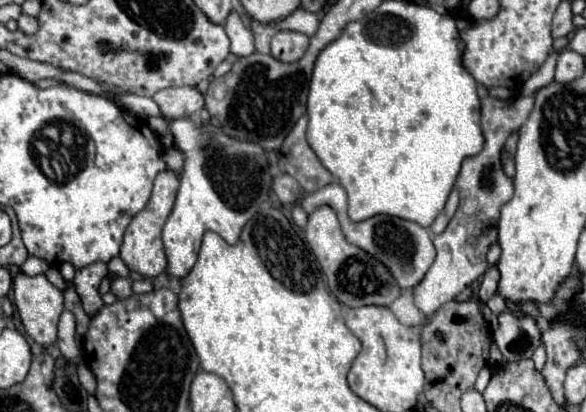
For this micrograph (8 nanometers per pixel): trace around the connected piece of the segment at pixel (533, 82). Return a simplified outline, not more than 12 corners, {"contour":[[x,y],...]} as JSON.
{"contour":[[550,52],[542,68],[522,88],[522,96],[534,94],[554,80],[558,52]]}

